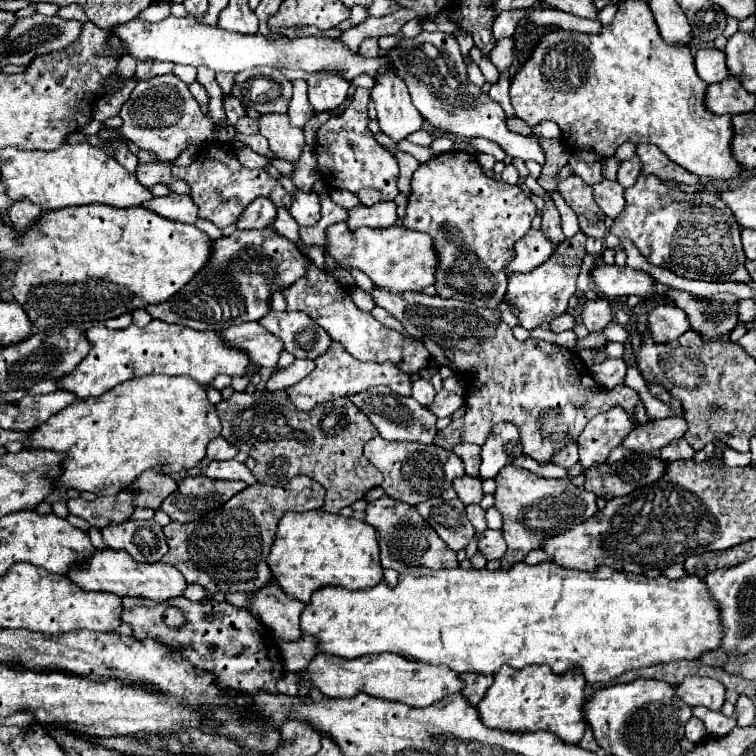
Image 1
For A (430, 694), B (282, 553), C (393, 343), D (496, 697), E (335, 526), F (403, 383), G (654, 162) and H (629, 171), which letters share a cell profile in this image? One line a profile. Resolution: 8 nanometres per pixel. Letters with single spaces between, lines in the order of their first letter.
A
B E
C
D
F
G
H

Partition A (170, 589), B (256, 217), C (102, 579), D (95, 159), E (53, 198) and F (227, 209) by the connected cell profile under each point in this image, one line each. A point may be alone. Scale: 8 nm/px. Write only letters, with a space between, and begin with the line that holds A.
A C
B
D E
F

